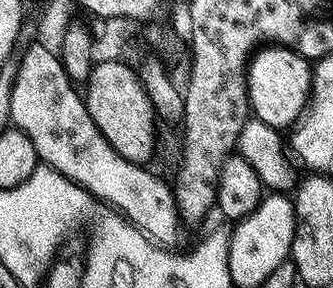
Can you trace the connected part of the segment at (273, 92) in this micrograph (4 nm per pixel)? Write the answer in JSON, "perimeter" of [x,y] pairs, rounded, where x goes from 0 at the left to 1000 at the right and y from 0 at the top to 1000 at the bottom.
{"perimeter":[[[796,156],[763,177],[745,253],[748,365],[766,410],[835,448],[877,444],[922,368],[922,333],[940,299],[931,208],[871,163]]]}

